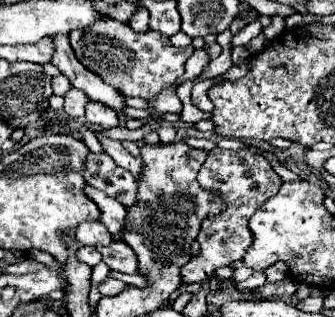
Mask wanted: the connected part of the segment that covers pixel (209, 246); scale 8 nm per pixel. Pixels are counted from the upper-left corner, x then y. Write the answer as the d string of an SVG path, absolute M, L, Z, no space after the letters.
M213 148L207 154L207 160L199 170L197 180L203 188L209 188L215 194L219 194L227 202L227 208L219 216L209 216L203 220L201 232L197 236L201 254L191 258L181 268L181 284L205 282L205 278L209 278L219 266L227 266L229 262L241 260L253 240L253 234L247 226L249 218L261 204L265 204L271 196L275 196L281 186L281 178L273 172L265 156L253 156L251 152L245 150L223 150L223 148Z

